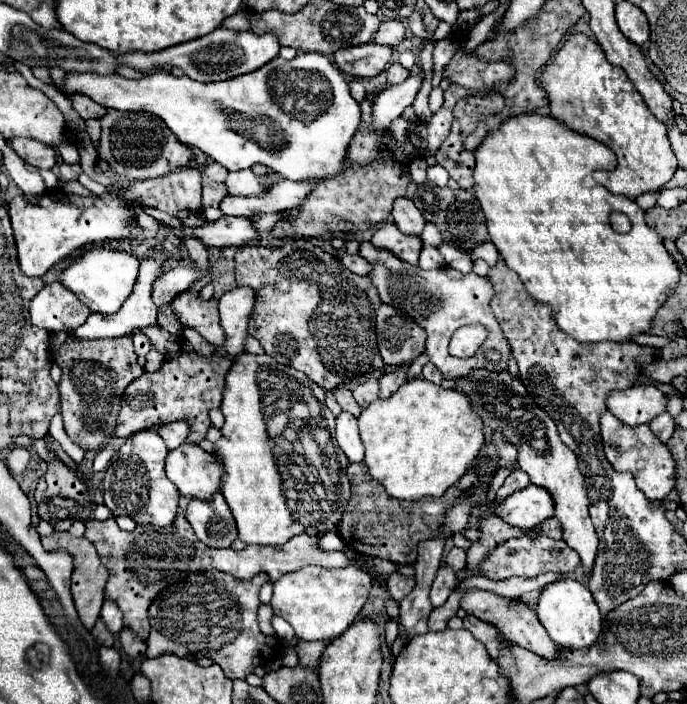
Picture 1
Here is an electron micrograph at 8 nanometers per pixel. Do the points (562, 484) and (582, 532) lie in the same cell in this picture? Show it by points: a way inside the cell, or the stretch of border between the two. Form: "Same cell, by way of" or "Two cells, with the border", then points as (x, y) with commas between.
Same cell, by way of (575, 514)

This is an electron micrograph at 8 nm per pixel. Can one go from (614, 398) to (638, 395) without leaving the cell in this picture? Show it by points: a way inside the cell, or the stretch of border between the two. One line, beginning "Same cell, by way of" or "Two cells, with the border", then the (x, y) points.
Same cell, by way of (618, 401)

